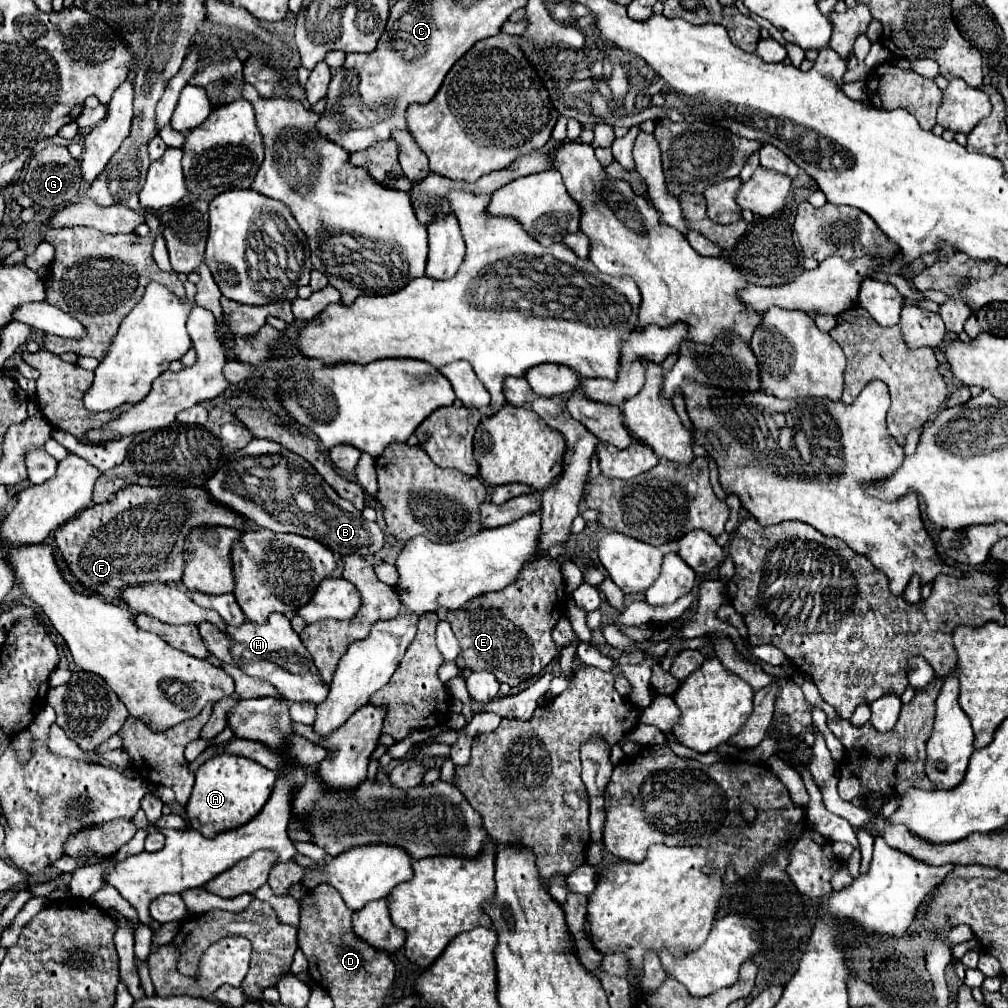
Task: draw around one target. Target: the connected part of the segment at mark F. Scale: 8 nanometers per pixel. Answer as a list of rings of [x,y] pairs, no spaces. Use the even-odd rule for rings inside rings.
[[[127,486],[113,494],[107,504],[95,504],[85,508],[77,518],[65,522],[61,528],[55,530],[55,544],[61,550],[63,558],[67,560],[75,578],[99,592],[109,600],[119,600],[119,590],[137,582],[179,582],[183,576],[185,554],[183,544],[189,532],[197,526],[229,526],[235,530],[249,530],[253,528],[251,520],[245,520],[235,510],[221,506],[207,494],[203,488],[195,486],[157,486],[157,488],[143,488],[143,486]]]

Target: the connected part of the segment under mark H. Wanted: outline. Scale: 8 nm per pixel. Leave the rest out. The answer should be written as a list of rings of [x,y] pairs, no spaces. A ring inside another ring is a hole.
[[[271,614],[265,624],[253,624],[245,620],[241,626],[233,626],[233,630],[229,626],[225,630],[219,630],[215,624],[201,622],[199,634],[213,656],[217,656],[225,664],[237,666],[251,678],[273,684],[289,702],[319,704],[329,694],[329,686],[323,684],[315,664],[311,662],[311,656],[307,654],[307,648],[293,632],[289,620],[283,614]]]

